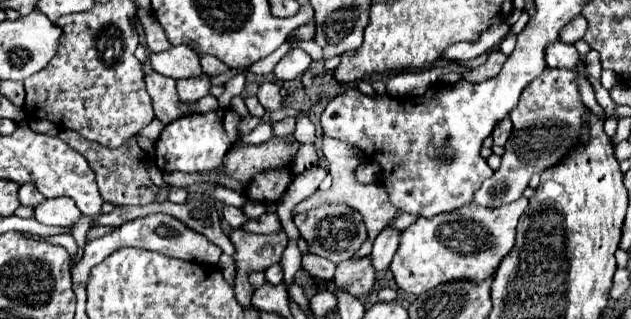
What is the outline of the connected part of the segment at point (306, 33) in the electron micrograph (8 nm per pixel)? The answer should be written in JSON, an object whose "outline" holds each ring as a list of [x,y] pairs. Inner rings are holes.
{"outline":[[[310,20],[310,22],[306,22],[304,26],[292,30],[290,36],[288,36],[288,40],[292,40],[292,38],[298,38],[298,40],[312,40],[312,38],[314,38],[314,20]]]}

